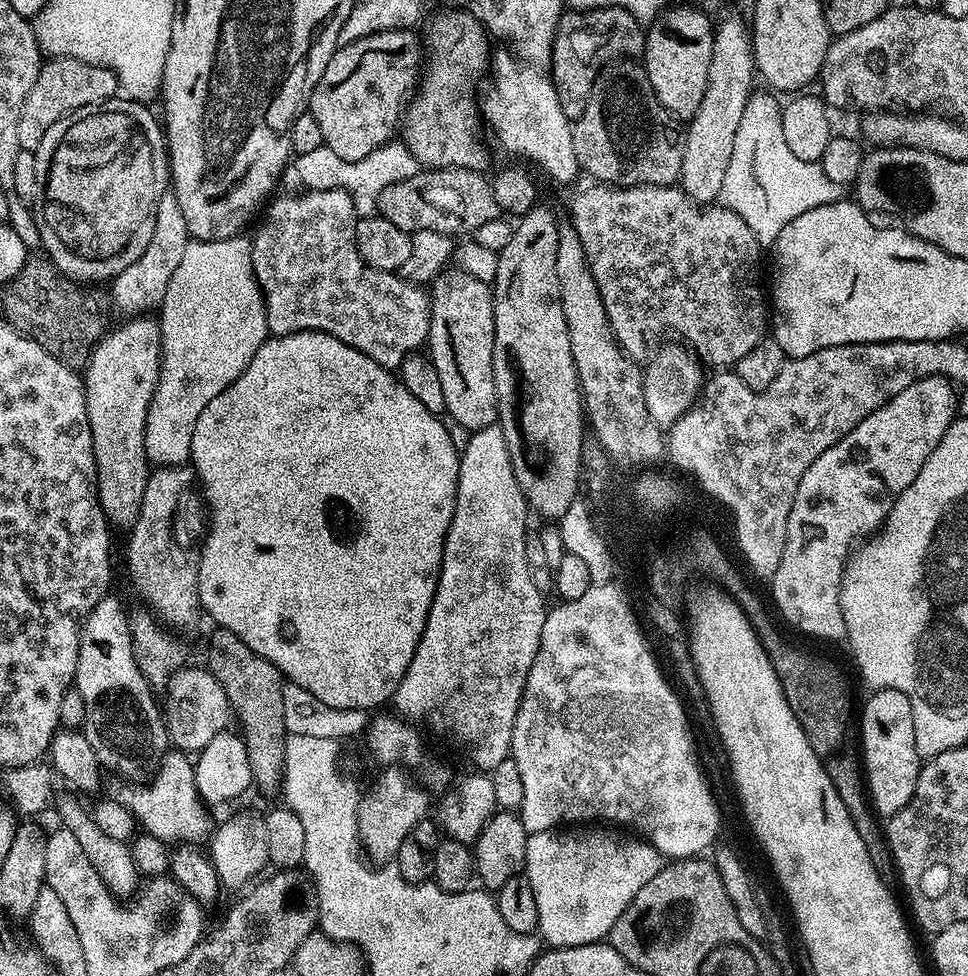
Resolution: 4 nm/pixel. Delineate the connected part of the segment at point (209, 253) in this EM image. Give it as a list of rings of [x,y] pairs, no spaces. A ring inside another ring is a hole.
[[[244,234],[225,240],[189,239],[182,263],[174,270],[170,286],[166,286],[166,298],[158,309],[158,323],[164,353],[160,356],[158,386],[146,414],[146,454],[153,465],[166,468],[189,463],[190,442],[202,410],[239,378],[242,370],[250,366],[254,354],[258,354],[264,341],[269,339],[264,294],[252,269],[251,239]]]

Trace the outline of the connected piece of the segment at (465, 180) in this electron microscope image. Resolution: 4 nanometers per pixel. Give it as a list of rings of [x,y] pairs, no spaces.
[[[475,168],[419,170],[413,177],[382,190],[379,215],[409,234],[418,230],[438,230],[453,238],[467,237],[486,222],[502,216],[494,198],[492,181],[484,174]]]

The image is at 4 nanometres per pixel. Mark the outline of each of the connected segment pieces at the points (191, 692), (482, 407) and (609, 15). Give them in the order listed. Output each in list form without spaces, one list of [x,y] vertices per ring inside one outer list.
[[[186,666],[172,673],[166,681],[168,701],[163,701],[162,715],[168,730],[168,739],[173,749],[185,754],[199,754],[208,745],[214,734],[229,731],[234,713],[228,705],[226,690],[218,686],[214,674],[207,667]]]
[[[445,270],[432,281],[430,285],[430,299],[432,301],[432,313],[430,314],[430,330],[428,331],[426,352],[434,362],[434,370],[438,370],[438,378],[442,382],[442,394],[446,398],[444,412],[447,415],[452,415],[450,417],[451,423],[460,424],[462,427],[468,428],[471,433],[477,432],[480,428],[497,423],[498,420],[496,391],[494,390],[494,370],[492,369],[492,359],[494,358],[494,306],[492,305],[492,289],[489,285],[478,282],[478,278],[474,278],[470,274],[459,270]]]
[[[591,8],[584,13],[565,11],[554,34],[550,77],[566,118],[572,122],[582,118],[590,90],[607,64],[621,58],[643,57],[645,35],[645,25],[625,8]]]

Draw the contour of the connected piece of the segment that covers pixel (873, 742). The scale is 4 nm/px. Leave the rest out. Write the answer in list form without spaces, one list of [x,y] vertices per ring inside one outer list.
[[[877,688],[871,695],[864,709],[858,712],[860,740],[864,743],[862,768],[866,773],[866,791],[877,817],[891,818],[910,802],[922,758],[914,746],[914,710],[910,698],[902,690],[889,688]]]

